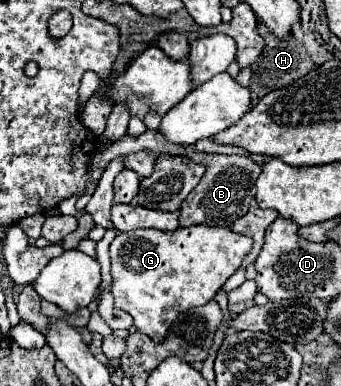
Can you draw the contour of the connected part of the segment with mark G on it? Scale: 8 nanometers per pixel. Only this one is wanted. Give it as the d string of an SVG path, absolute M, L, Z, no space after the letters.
M181 227L177 231L157 231L157 229L135 229L119 233L109 251L111 251L111 275L113 275L113 297L115 307L123 309L133 317L137 331L151 337L155 343L165 341L169 327L175 323L175 317L191 307L209 303L223 283L239 269L243 257L251 251L251 237L233 233L229 227Z

